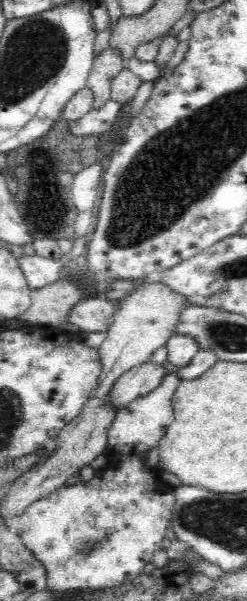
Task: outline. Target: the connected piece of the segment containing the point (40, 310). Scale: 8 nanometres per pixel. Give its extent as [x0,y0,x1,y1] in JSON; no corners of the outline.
[17,281,82,327]

